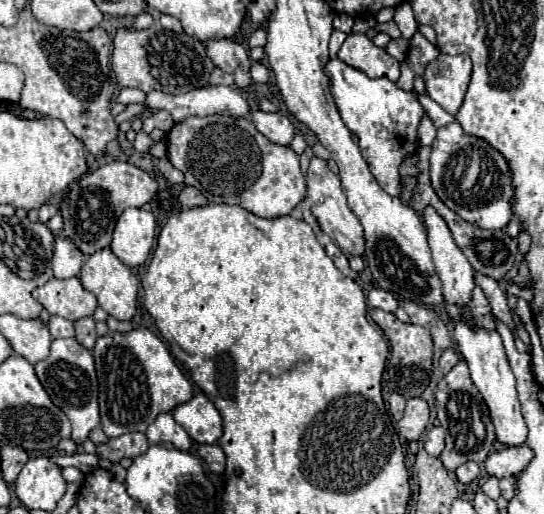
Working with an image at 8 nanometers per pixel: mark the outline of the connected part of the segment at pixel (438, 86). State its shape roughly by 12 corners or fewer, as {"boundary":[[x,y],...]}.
{"boundary":[[467,54],[427,64],[427,94],[455,114],[471,80]]}

